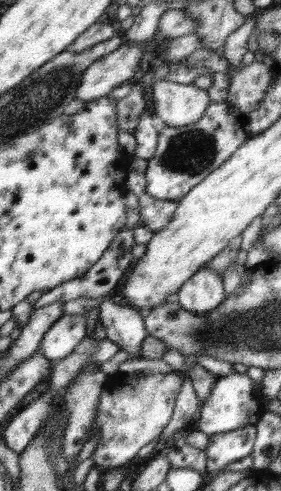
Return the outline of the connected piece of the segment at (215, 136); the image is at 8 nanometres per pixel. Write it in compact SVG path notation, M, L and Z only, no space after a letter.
M227 101L211 102L203 117L191 125L177 129L160 125L158 146L155 155L148 160L144 173L147 181L146 194L160 200L180 201L251 138L249 129L247 114Z

